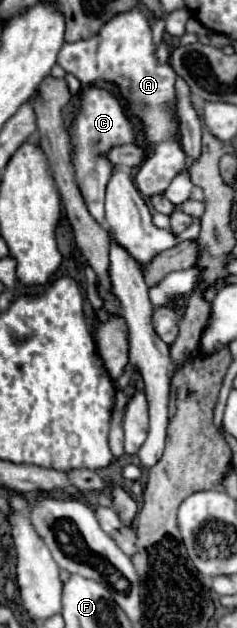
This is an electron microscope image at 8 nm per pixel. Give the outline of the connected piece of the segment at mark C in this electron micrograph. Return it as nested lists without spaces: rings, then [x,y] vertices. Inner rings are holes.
[[[87,87],[79,95],[81,99],[81,111],[73,121],[73,131],[71,131],[71,143],[73,143],[73,163],[75,163],[75,179],[79,183],[79,189],[83,193],[83,199],[89,207],[89,213],[99,221],[99,225],[105,225],[105,185],[111,177],[113,165],[101,157],[103,151],[107,151],[113,145],[125,145],[133,141],[133,125],[131,119],[125,115],[121,103],[117,97],[113,97],[105,89],[97,87]]]

